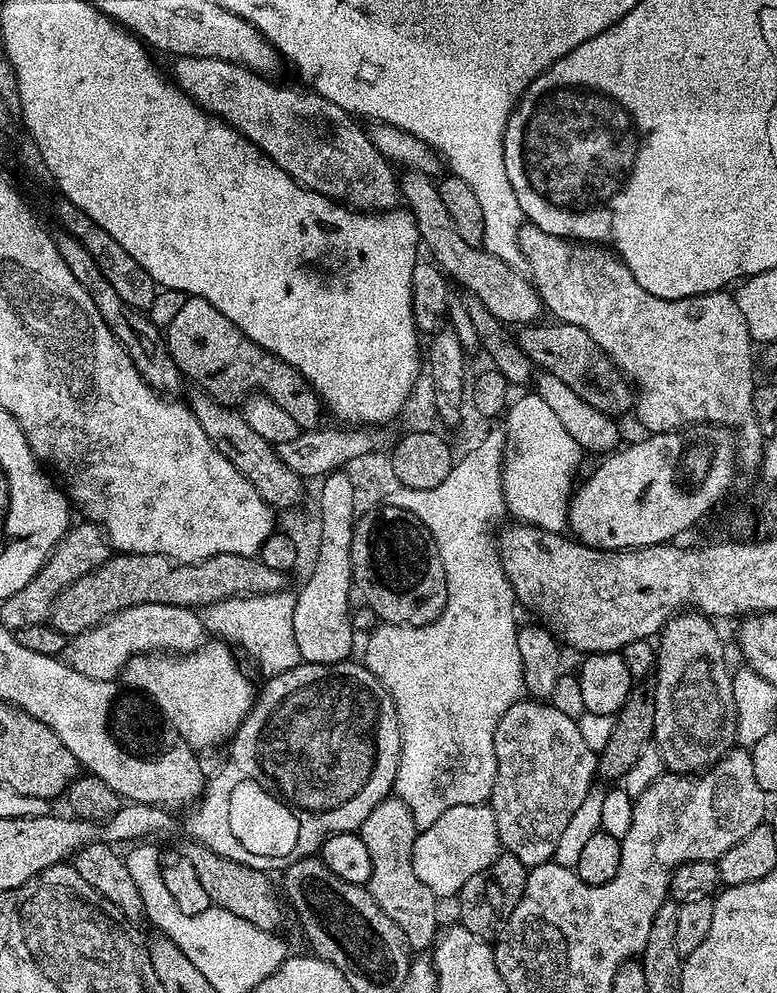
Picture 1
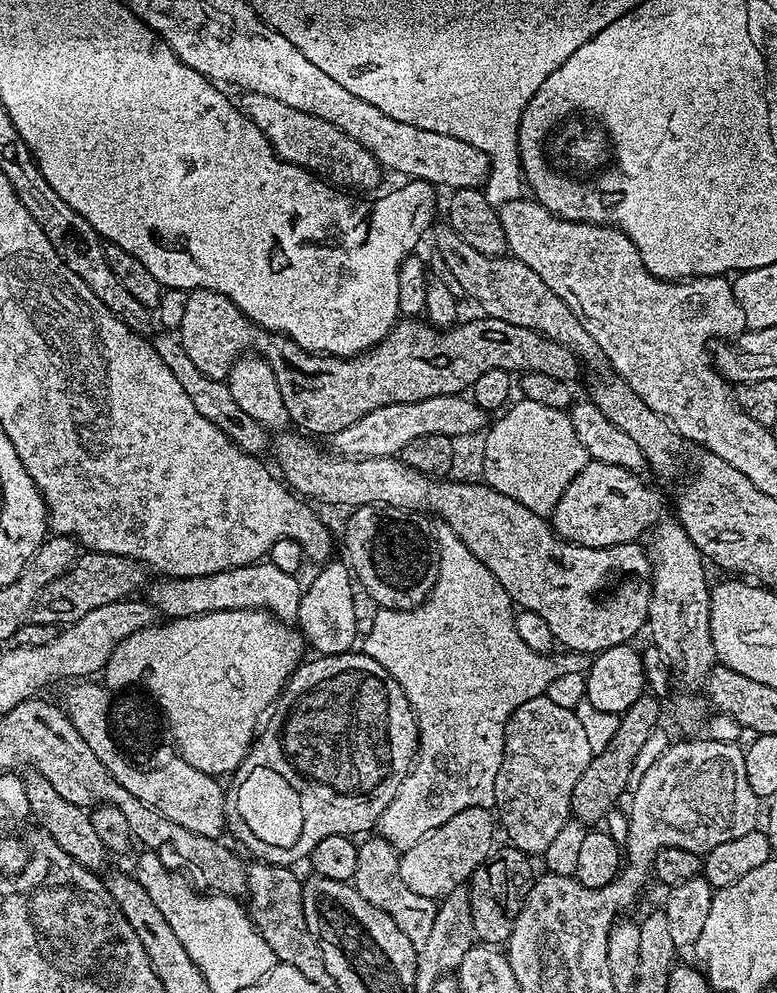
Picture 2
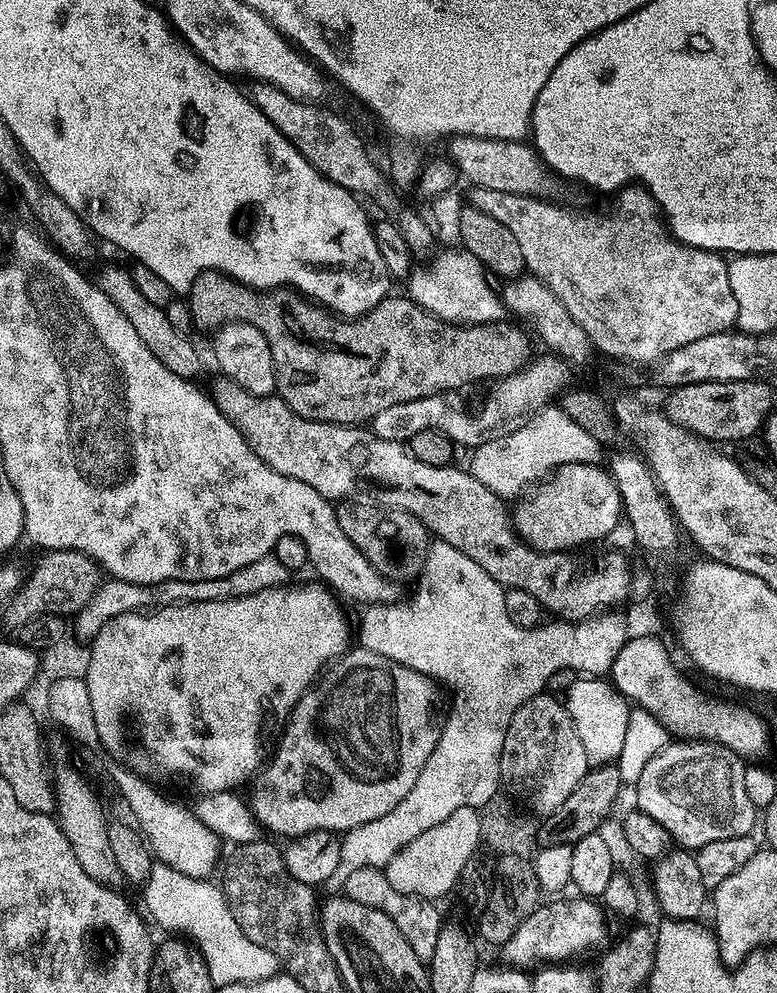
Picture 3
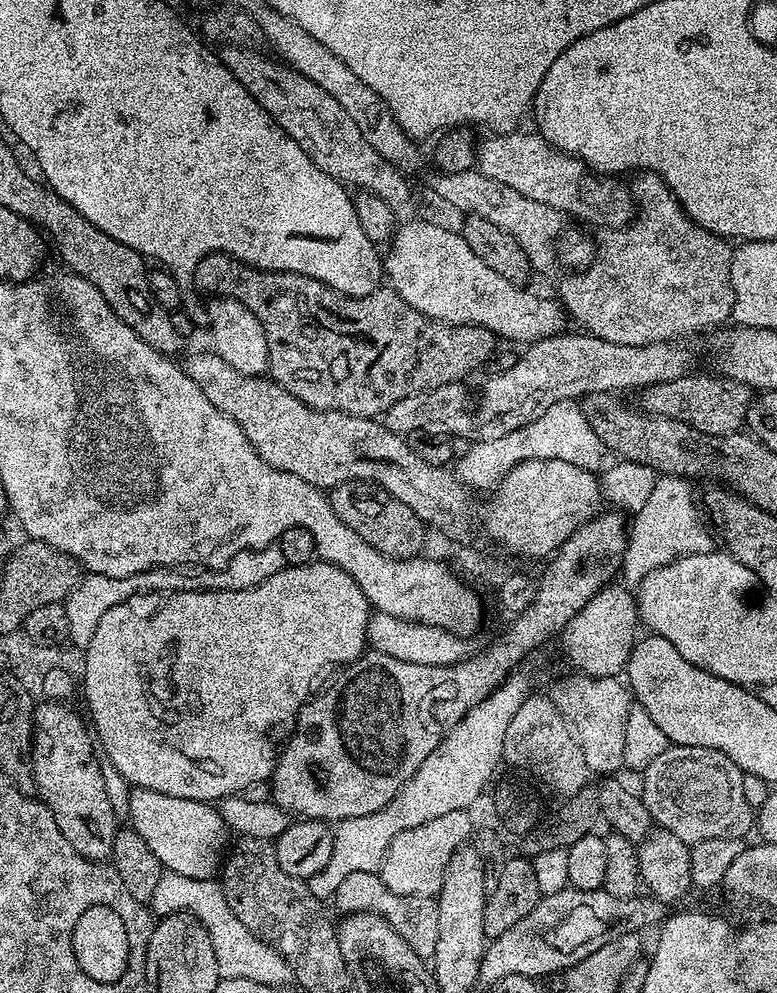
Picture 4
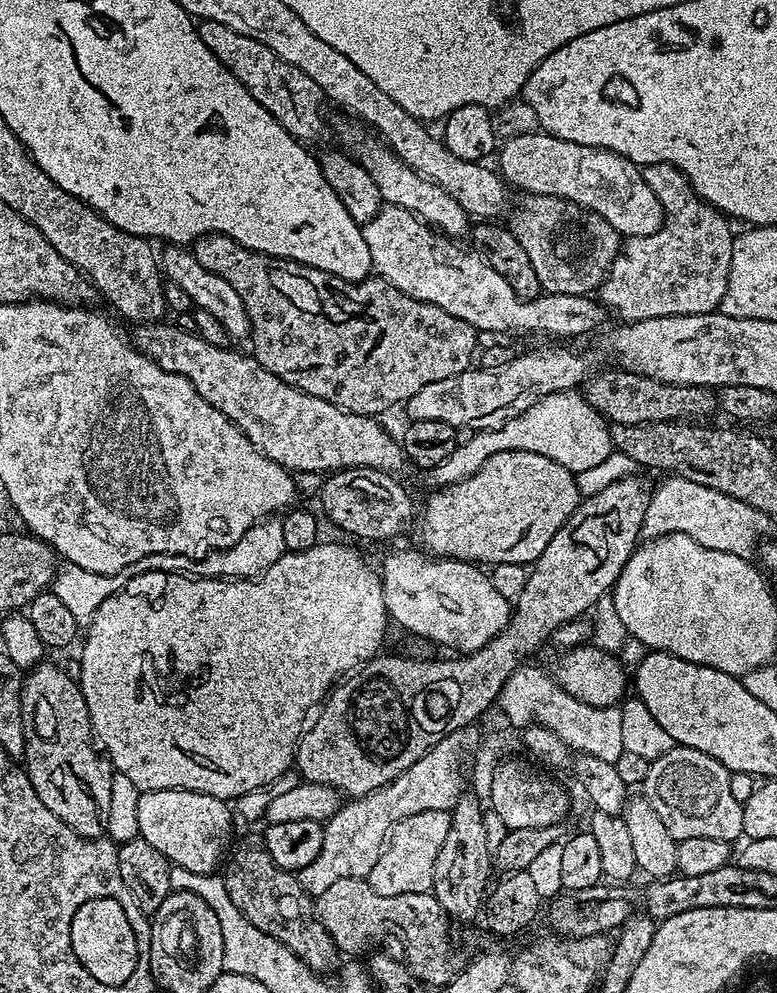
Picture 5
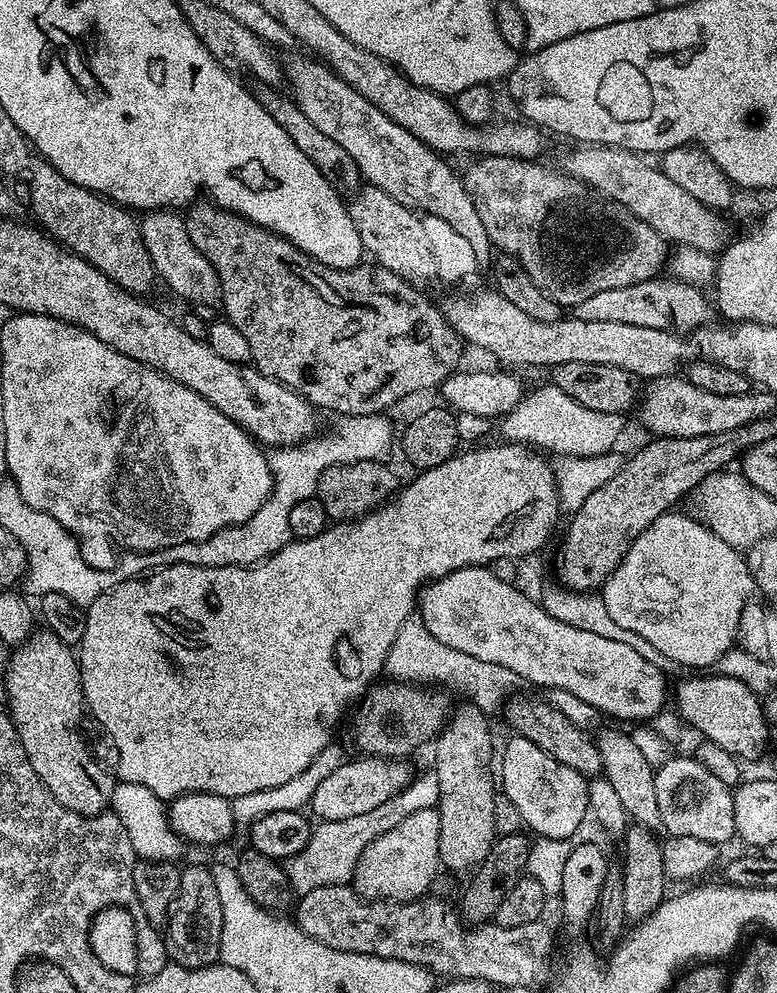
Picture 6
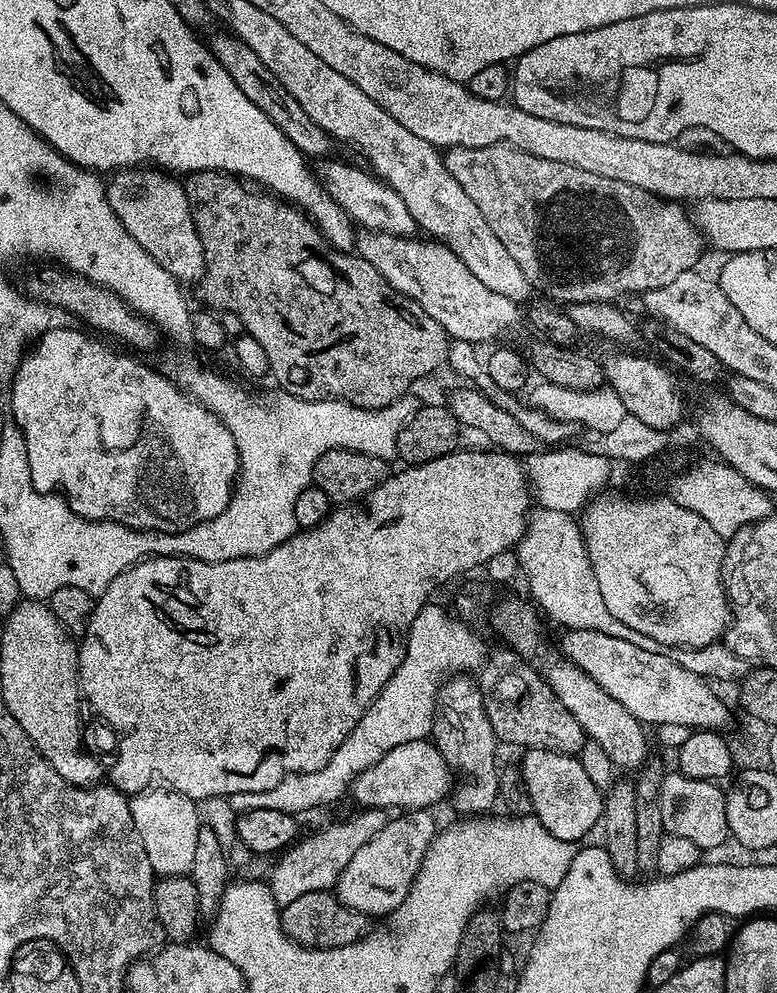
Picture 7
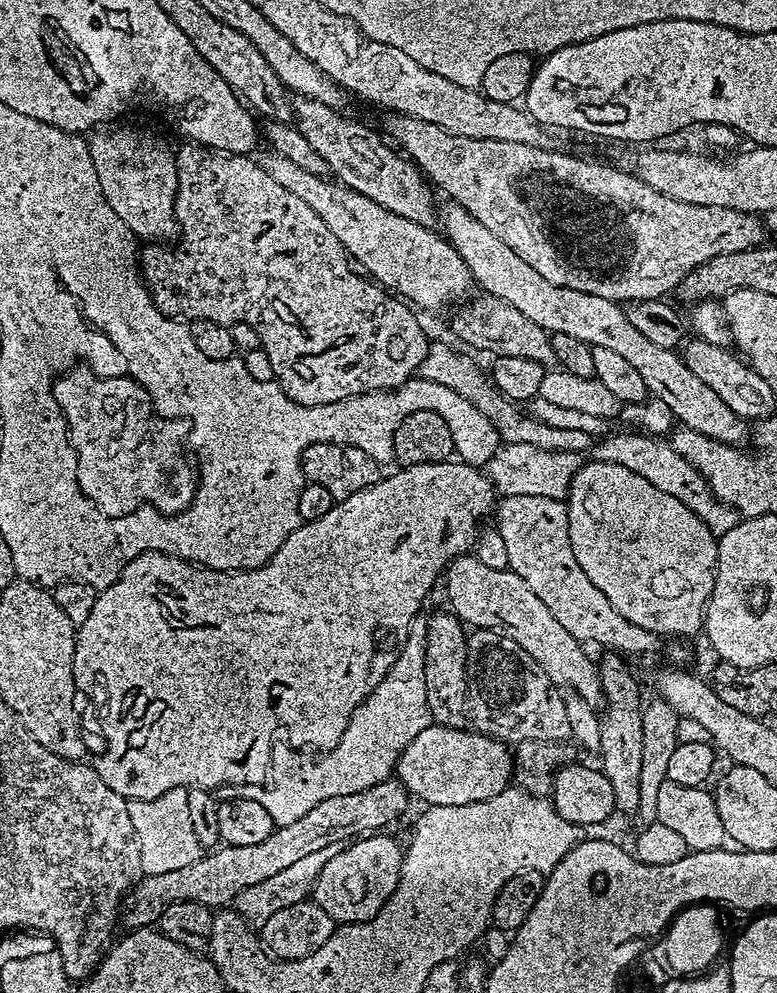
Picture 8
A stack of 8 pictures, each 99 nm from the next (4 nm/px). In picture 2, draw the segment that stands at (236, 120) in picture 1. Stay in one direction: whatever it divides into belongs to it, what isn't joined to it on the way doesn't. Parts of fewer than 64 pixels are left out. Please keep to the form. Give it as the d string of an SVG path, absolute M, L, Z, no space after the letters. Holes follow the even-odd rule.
M245 91L241 96L244 97L238 100L238 107L252 119L258 130L262 130L262 134L266 134L272 148L286 162L307 168L344 190L379 186L382 169L374 154L338 130L338 126L330 126L330 122L322 122L322 118L314 114L302 114L302 110L294 110L294 106L278 102L278 98L266 98L266 94Z

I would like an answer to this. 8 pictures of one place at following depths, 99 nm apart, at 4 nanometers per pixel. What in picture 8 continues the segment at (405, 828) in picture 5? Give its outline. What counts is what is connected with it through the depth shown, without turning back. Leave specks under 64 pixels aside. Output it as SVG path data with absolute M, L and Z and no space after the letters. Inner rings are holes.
M368 834L363 838L353 839L347 846L341 847L340 852L334 854L330 862L326 862L326 866L322 866L322 874L318 874L310 898L318 906L322 906L322 910L326 910L326 914L330 914L330 918L335 920L337 925L361 924L374 918L394 894L400 881L405 849L394 837L384 835L388 834Z

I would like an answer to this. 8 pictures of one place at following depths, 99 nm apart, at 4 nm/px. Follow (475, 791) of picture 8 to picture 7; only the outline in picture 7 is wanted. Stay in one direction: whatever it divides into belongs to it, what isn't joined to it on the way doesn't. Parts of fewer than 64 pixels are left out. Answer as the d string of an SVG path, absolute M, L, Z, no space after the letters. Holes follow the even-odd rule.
M428 738L408 740L394 746L374 766L356 773L350 785L350 796L360 803L361 809L383 808L385 810L428 810L440 799L447 797L454 788L453 769Z

